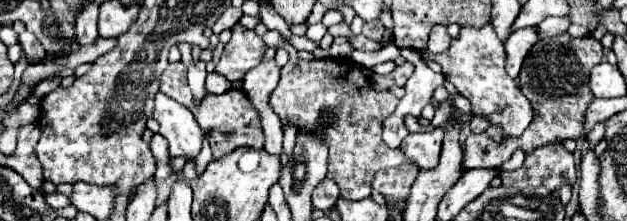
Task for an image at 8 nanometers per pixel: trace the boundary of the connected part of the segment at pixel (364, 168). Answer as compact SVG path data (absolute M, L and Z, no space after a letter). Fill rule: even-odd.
M301 60L299 66L291 62L281 70L279 86L271 94L271 106L283 122L291 120L301 132L311 132L325 138L329 146L327 178L335 180L343 198L361 200L371 196L371 180L375 172L399 164L415 164L405 158L400 148L389 148L381 140L383 120L397 108L399 98L391 92L377 92L361 74L359 66L349 60ZM353 74L353 80L351 80Z

